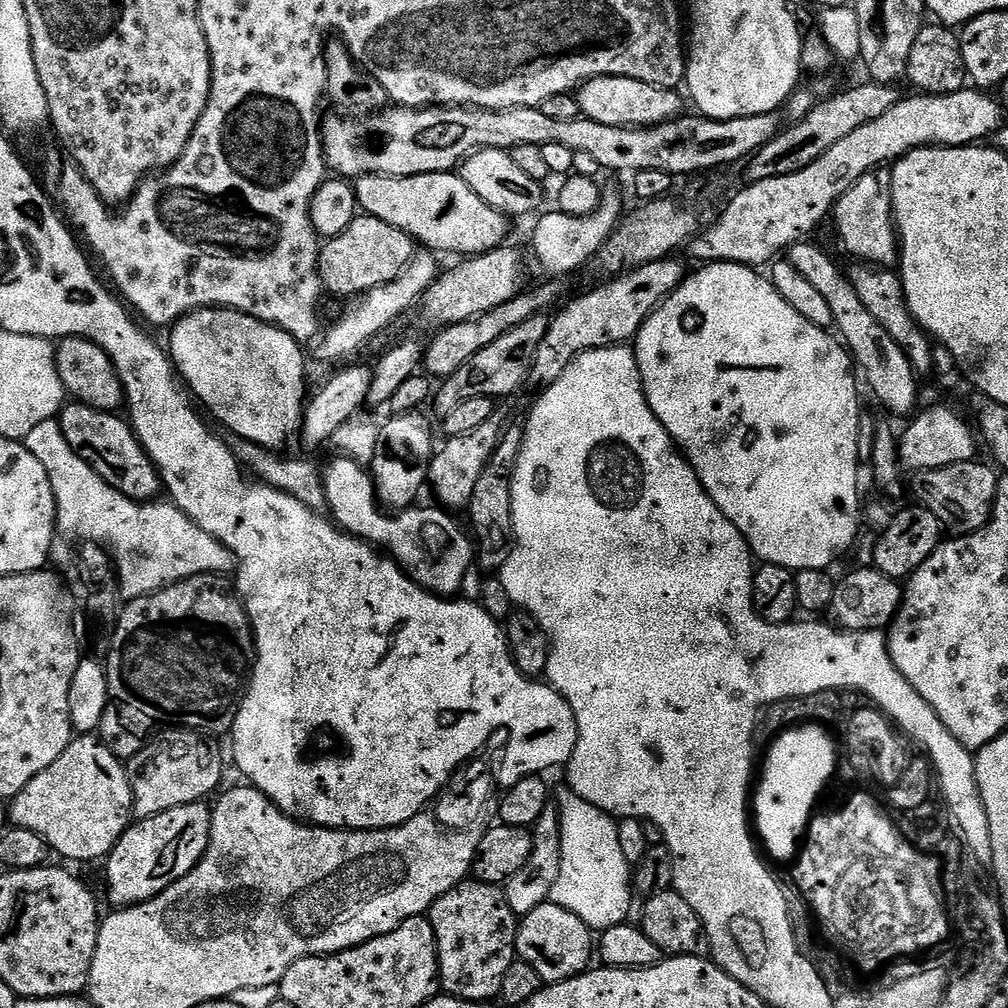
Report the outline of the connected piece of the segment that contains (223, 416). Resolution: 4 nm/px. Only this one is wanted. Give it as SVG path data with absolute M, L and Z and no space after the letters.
M198 308L171 325L170 355L183 383L221 420L227 431L256 443L260 447L279 449L280 440L288 436L288 419L299 417L306 404L304 396L304 362L306 352L291 334L266 321L248 316L233 308Z

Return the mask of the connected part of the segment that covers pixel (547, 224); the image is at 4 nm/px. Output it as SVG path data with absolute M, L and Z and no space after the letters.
M605 191L601 195L600 205L585 216L568 216L559 210L546 212L539 217L541 220L536 224L536 242L540 246L540 256L552 264L557 264L562 271L572 272L575 268L582 267L591 256L593 259L605 242L611 240L612 233L625 215L626 207L624 208L618 193Z

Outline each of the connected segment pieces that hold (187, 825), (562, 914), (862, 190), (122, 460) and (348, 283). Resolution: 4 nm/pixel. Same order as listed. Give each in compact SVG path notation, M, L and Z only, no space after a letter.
M201 802L171 808L125 828L122 838L106 858L108 896L116 903L113 905L144 904L190 874L190 870L194 870L194 866L206 854L211 825L212 808Z
M545 902L527 912L519 921L516 930L516 955L534 966L534 970L538 970L541 981L560 984L564 980L572 980L581 972L589 971L593 963L592 956L594 960L594 932L570 910Z
M873 170L868 172L842 198L836 203L834 209L834 220L836 216L836 232L840 235L840 240L844 243L844 248L852 256L857 256L857 261L867 262L872 266L888 266L897 259L898 256L898 233L894 223L894 213L892 210L892 178L893 173L888 170Z
M79 402L65 403L58 417L60 429L70 442L70 446L84 461L92 467L111 488L119 488L137 502L152 502L162 492L162 481L156 466L148 453L144 451L140 439L132 431L127 419L119 420L119 415L110 412L99 412Z
M367 214L357 215L345 232L331 237L321 247L319 272L323 287L343 298L357 297L400 276L414 255L414 241L398 226Z

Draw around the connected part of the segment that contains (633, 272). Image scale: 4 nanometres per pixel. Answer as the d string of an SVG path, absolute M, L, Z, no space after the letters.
M665 258L625 271L609 279L612 280L609 284L574 297L556 317L553 315L549 319L548 329L542 342L538 342L532 369L528 372L527 387L536 388L535 390L550 387L554 382L558 382L569 362L575 356L581 356L583 352L595 348L624 346L635 341L641 326L685 276L686 272L680 269L676 258Z

